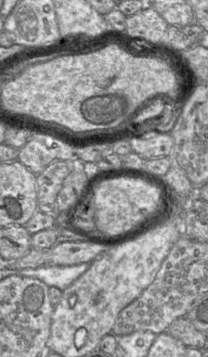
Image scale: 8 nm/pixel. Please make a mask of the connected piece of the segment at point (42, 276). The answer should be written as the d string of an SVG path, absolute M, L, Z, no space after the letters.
M80 263L70 266L43 265L38 268L18 269L19 276L39 279L48 287L57 287L64 291L76 279L84 274L91 263Z

